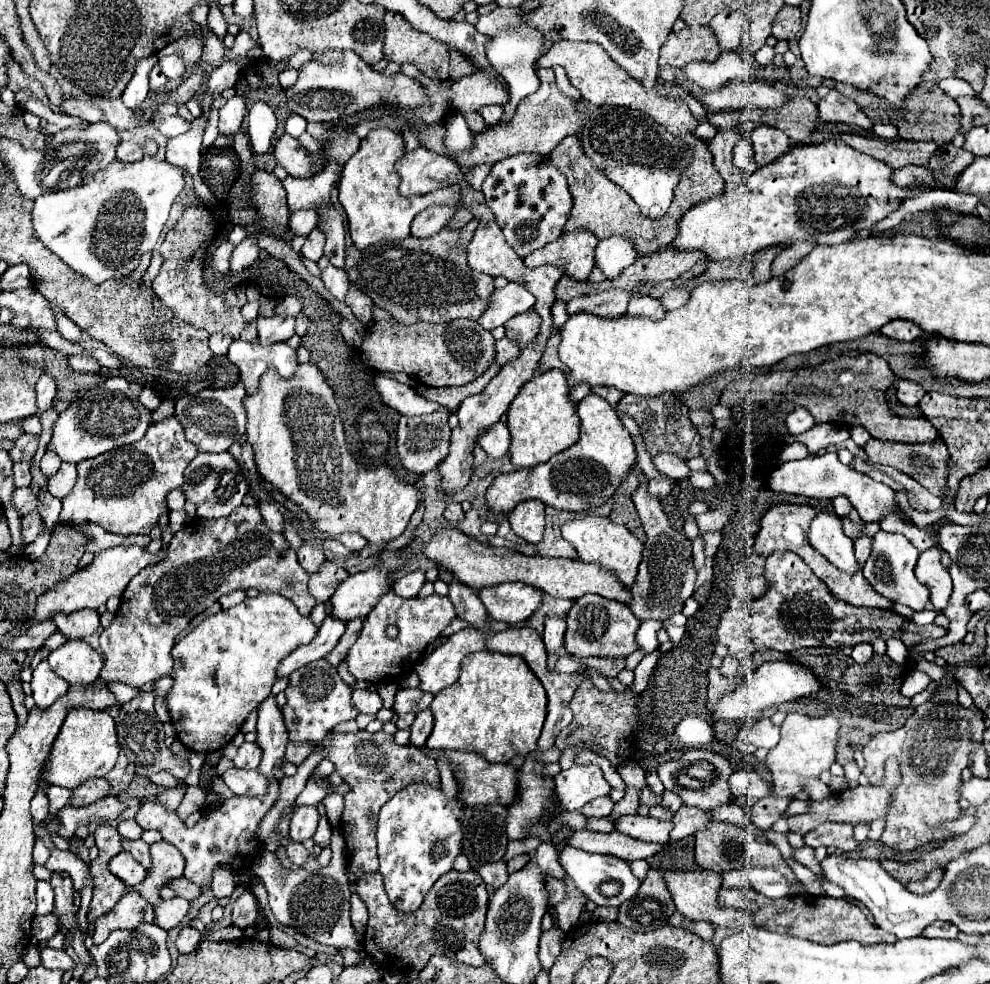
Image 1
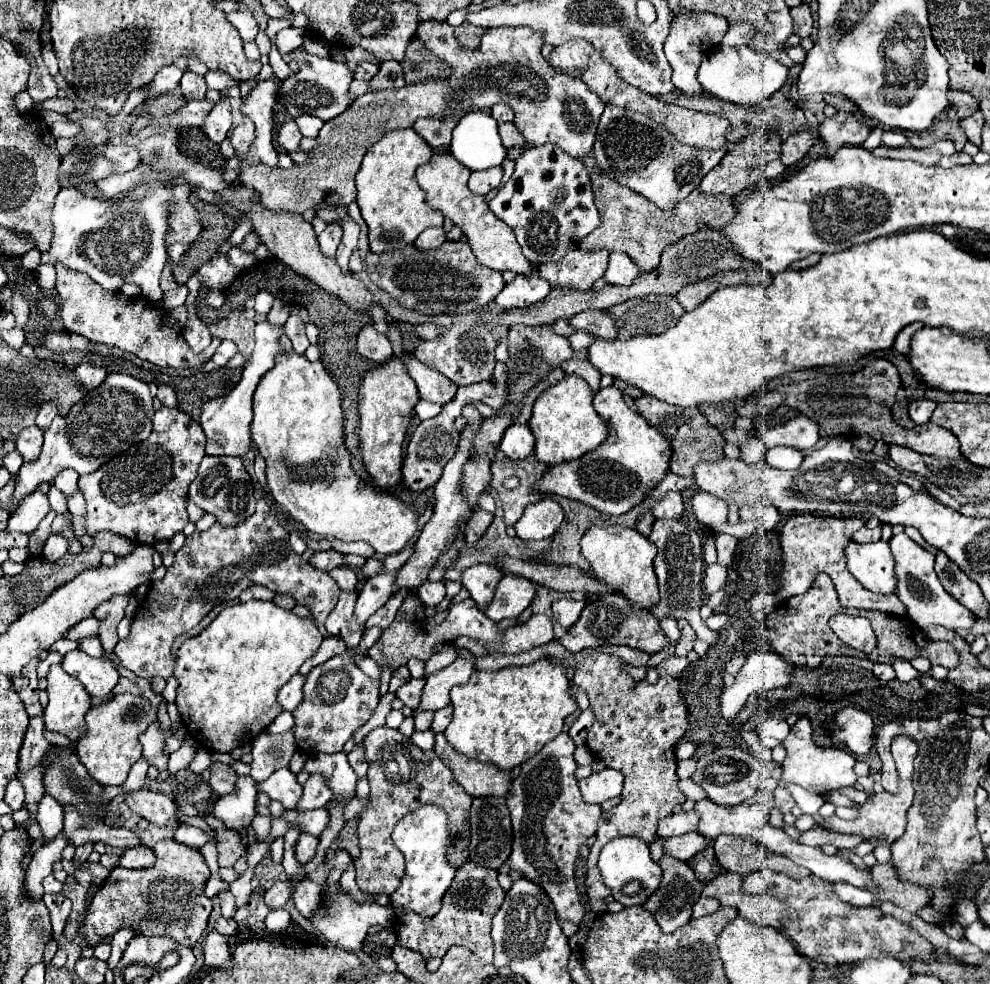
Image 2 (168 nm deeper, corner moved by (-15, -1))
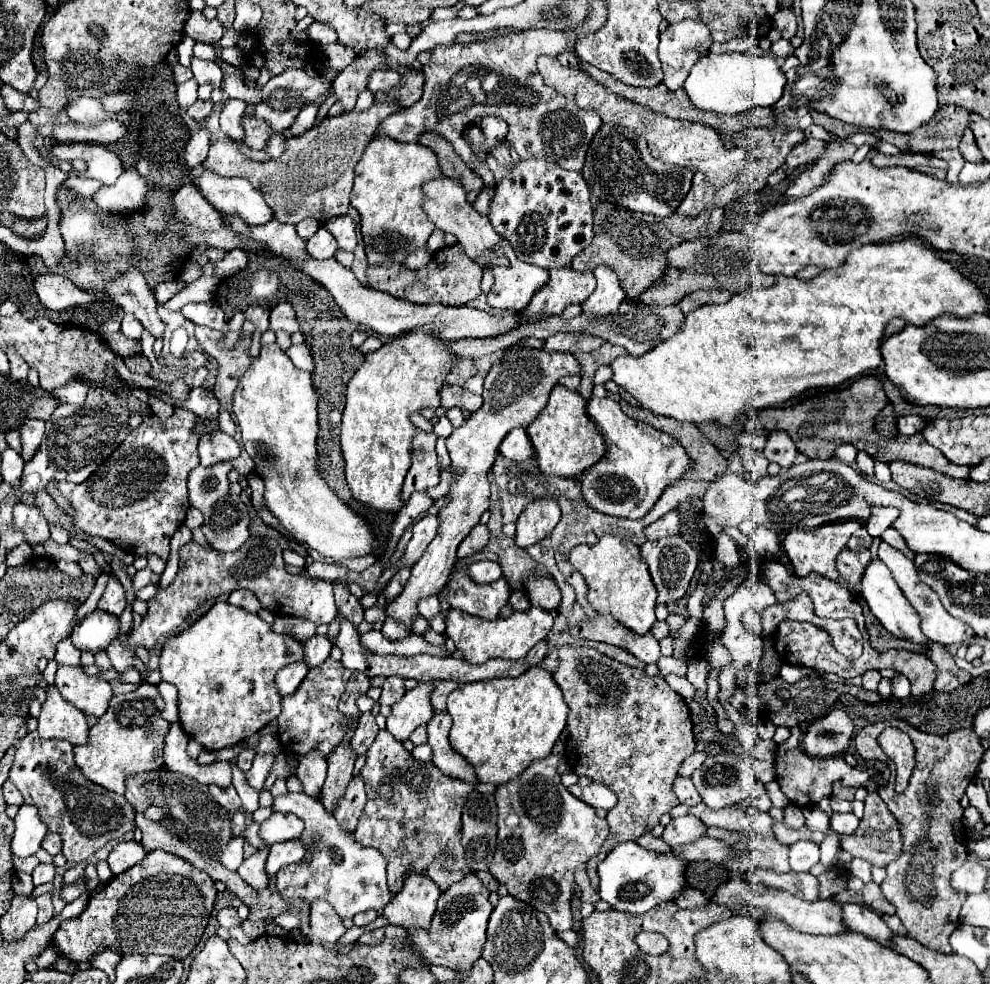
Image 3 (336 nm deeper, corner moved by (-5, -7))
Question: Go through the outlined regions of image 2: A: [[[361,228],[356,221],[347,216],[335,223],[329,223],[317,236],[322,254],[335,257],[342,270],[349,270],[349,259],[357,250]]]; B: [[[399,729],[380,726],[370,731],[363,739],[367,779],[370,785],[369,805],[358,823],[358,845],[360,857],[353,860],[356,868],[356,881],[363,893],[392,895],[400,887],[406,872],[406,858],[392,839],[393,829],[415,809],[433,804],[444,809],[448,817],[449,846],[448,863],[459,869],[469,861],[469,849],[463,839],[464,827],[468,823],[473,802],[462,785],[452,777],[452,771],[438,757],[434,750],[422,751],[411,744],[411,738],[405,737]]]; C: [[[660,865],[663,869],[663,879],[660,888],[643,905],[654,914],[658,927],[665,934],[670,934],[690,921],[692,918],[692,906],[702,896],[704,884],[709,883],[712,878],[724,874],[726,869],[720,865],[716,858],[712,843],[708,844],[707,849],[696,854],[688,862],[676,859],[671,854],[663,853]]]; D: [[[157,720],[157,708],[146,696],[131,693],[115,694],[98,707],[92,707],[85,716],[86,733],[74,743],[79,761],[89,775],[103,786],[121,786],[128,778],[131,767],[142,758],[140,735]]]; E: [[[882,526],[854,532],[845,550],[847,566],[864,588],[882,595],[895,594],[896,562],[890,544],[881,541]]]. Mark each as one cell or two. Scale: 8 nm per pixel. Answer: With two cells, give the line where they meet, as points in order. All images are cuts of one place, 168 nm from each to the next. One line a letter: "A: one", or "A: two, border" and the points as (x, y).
A: two, border (338, 221), (342, 233), (337, 244), (335, 256)
B: one
C: two, border (687, 862), (695, 876), (703, 884)
D: one
E: two, border (880, 540), (863, 544), (851, 541)

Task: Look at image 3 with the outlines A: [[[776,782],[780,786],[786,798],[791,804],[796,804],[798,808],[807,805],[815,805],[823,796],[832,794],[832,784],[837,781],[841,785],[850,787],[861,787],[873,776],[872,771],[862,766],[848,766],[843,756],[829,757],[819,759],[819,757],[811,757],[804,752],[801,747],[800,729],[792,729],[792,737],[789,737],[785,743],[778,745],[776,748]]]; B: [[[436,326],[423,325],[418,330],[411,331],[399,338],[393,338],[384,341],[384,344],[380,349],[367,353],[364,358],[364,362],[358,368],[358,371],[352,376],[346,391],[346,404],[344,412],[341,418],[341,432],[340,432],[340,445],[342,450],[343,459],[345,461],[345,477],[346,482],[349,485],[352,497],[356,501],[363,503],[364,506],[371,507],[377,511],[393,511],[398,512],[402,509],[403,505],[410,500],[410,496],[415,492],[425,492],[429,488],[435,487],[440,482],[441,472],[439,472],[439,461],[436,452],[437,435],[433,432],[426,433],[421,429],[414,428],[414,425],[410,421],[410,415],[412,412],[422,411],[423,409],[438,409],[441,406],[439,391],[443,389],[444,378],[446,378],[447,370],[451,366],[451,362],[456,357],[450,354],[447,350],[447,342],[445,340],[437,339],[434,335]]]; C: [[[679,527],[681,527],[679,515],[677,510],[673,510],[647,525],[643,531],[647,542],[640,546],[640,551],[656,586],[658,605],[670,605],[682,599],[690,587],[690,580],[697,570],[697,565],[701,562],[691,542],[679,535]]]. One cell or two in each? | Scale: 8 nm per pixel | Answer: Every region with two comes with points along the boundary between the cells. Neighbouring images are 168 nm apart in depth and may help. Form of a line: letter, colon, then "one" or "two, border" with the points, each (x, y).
A: one
B: two, border (416, 428), (411, 436), (409, 469), (403, 478), (400, 489), (400, 498), (404, 503)
C: two, border (678, 534), (670, 534), (658, 539), (647, 540)

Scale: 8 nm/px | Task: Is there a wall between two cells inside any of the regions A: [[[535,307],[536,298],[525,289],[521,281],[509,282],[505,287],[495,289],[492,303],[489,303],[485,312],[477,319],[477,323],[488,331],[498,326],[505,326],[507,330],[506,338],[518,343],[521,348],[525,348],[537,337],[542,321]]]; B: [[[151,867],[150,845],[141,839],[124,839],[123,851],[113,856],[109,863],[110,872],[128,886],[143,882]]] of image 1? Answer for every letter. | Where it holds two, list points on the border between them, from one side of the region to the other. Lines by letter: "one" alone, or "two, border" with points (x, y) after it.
A: two, border (534, 308), (518, 313), (503, 325)
B: two, border (123, 851), (128, 851), (148, 870)

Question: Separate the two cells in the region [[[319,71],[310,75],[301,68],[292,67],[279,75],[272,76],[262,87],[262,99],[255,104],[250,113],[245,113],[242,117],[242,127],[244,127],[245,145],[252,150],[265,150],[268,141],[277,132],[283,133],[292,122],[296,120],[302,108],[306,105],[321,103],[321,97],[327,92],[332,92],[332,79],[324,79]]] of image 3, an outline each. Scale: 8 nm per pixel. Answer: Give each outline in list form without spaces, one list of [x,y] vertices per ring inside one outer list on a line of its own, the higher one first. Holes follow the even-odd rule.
[[[292,67],[279,75],[272,76],[262,87],[262,99],[251,109],[254,118],[262,119],[267,125],[277,132],[283,133],[292,122],[296,120],[302,108],[306,105],[321,103],[321,97],[327,92],[332,92],[332,79],[324,79],[319,71],[310,75],[301,68]]]
[[[245,113],[242,117],[242,127],[245,132],[245,145],[252,150],[265,150],[270,138],[277,133],[262,119],[254,118],[251,113]]]

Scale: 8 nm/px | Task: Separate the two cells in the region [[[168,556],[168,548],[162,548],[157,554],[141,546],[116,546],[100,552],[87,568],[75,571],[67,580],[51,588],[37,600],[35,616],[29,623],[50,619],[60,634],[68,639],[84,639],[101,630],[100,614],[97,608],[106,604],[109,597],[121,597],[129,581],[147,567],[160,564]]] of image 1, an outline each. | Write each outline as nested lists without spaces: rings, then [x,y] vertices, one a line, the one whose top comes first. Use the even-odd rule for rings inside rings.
[[[136,545],[116,546],[116,548],[104,550],[93,558],[87,568],[75,571],[68,576],[67,580],[63,580],[46,592],[44,596],[40,596],[40,599],[37,600],[35,616],[30,619],[29,623],[50,619],[56,612],[70,614],[83,609],[97,609],[106,604],[109,597],[121,597],[133,576],[139,574],[144,568],[160,564],[167,556],[167,547],[159,550],[157,554],[152,554],[147,551],[147,548]]]
[[[83,609],[70,614],[56,612],[54,616],[51,616],[50,622],[65,638],[84,639],[101,630],[99,617],[97,609]]]

